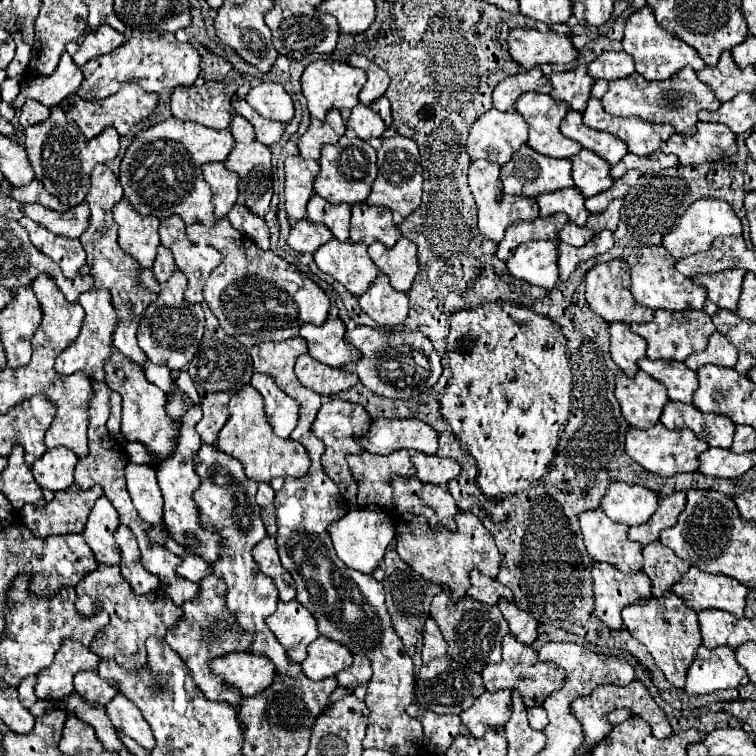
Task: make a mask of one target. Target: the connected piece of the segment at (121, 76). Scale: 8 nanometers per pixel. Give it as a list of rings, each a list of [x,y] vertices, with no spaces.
[[[133,31],[131,39],[117,47],[115,51],[101,55],[99,59],[91,59],[81,67],[83,83],[77,89],[77,95],[85,101],[107,99],[117,93],[123,83],[137,83],[147,93],[163,93],[173,91],[175,87],[191,87],[199,77],[201,57],[191,43],[181,43],[173,33],[155,33],[147,35],[141,31]]]

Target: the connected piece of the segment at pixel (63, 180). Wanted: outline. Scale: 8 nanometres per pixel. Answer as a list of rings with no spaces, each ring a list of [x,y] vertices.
[[[61,107],[51,109],[51,117],[39,125],[31,125],[25,129],[25,149],[29,153],[31,167],[35,171],[35,179],[43,183],[43,187],[55,195],[63,205],[75,207],[85,201],[89,191],[89,177],[97,163],[107,163],[119,153],[119,135],[113,127],[107,127],[99,137],[85,139],[75,123],[65,119]]]

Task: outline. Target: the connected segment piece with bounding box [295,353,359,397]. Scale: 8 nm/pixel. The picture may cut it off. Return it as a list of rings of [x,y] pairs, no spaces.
[[[307,353],[297,359],[295,375],[305,387],[317,391],[323,397],[331,397],[341,391],[347,391],[349,387],[353,387],[359,381],[355,373],[343,371],[339,367],[323,365],[323,363],[311,359]]]

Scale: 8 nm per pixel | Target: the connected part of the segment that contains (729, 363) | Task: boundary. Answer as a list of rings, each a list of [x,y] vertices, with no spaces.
[[[715,331],[709,339],[709,345],[705,351],[701,353],[693,353],[685,359],[685,365],[693,371],[697,371],[699,367],[707,365],[707,363],[715,363],[719,367],[735,367],[737,363],[737,351],[735,345],[727,341],[725,335],[721,335],[719,331]]]

